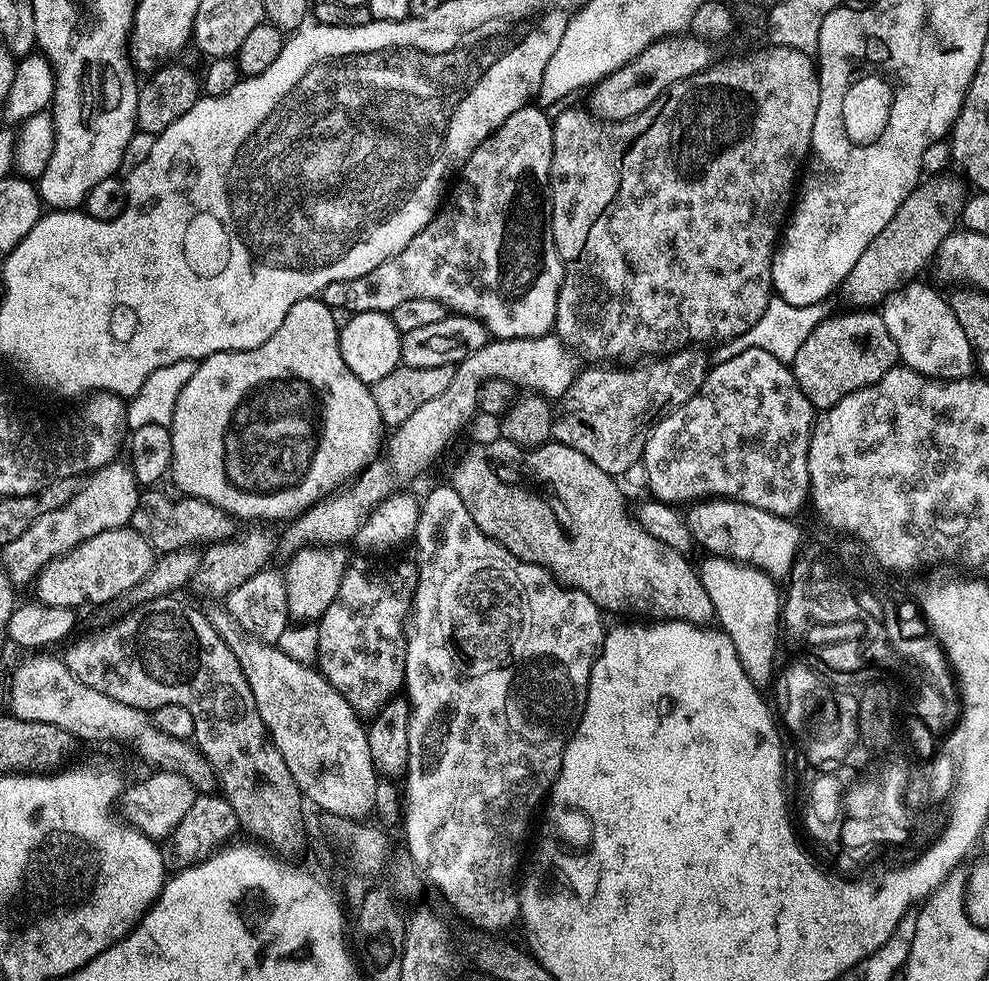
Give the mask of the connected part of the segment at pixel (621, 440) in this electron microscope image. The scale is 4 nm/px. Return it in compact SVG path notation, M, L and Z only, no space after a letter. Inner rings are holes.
M696 346L681 348L679 352L669 352L648 358L645 364L637 368L616 368L620 366L588 366L577 375L570 390L566 390L564 396L559 397L559 406L552 417L551 439L557 444L565 444L578 454L586 454L598 470L613 478L623 477L630 470L630 466L641 463L644 447L648 441L648 435L656 427L658 420L663 420L673 410L680 408L690 398L698 394L698 390L704 384L710 371L710 356L707 351Z

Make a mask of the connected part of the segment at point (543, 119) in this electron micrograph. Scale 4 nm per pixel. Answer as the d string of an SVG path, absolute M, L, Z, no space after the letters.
M525 106L510 114L510 118L470 154L436 217L417 236L410 238L401 252L382 262L382 266L374 266L370 274L330 282L322 293L324 305L340 314L391 314L398 302L409 298L434 298L453 313L481 320L497 340L549 335L556 326L558 290L562 286L564 267L552 233L552 120L543 107L532 107Z

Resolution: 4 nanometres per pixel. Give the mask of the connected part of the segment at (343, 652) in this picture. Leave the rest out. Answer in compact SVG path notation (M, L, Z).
M400 564L397 568L388 568L385 572L359 572L356 566L349 567L344 573L342 586L334 602L318 621L320 633L320 650L318 668L334 690L342 694L360 714L375 714L381 706L397 695L404 686L404 659L406 658L406 625L414 608L416 594L417 565Z

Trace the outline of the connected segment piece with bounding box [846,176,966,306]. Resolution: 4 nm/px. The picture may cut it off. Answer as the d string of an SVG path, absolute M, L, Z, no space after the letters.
M936 176L933 180L925 179L917 184L916 189L904 199L902 206L886 222L882 234L862 250L862 258L854 262L846 281L846 289L852 295L853 305L880 306L884 299L896 292L904 284L915 281L916 276L928 264L928 259L940 251L942 242L953 231L958 214L963 213L966 199L965 185L952 176Z

